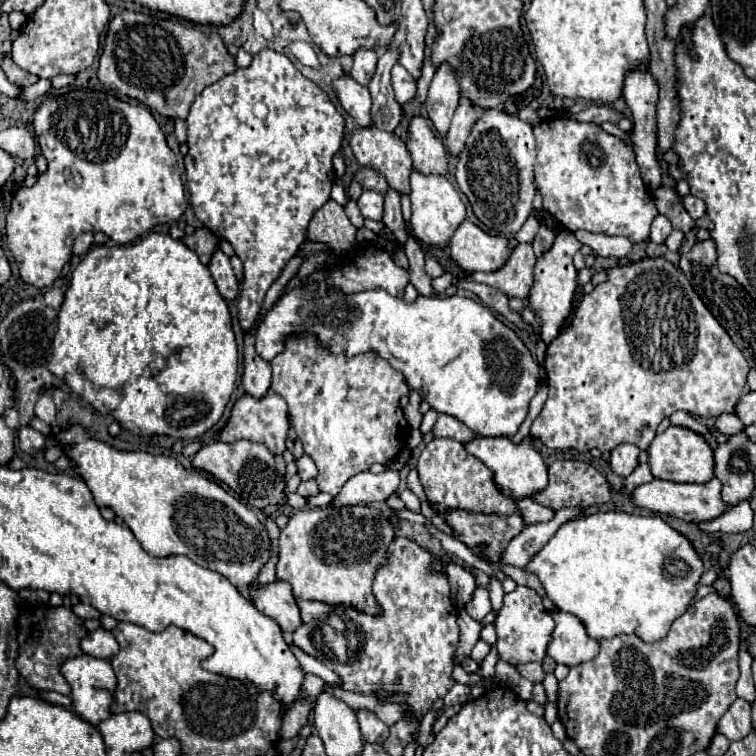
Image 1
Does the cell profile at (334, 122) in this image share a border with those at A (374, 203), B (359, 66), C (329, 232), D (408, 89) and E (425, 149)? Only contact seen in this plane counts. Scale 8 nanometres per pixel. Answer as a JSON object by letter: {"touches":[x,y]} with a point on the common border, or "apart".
{"A":"apart","B":"apart","C":{"touches":[312,218]},"D":"apart","E":"apart"}

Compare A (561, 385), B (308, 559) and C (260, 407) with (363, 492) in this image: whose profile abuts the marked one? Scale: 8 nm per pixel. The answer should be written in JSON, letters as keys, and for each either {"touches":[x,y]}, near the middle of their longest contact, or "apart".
{"A":"apart","B":{"touches":[349,505]},"C":"apart"}

